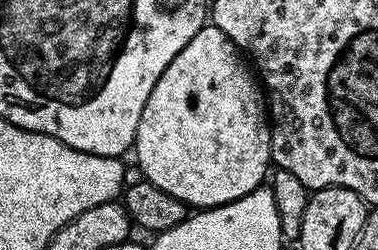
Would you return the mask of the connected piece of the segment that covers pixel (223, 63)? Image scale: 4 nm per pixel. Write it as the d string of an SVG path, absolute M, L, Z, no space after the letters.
M212 24L202 26L200 32L196 32L196 36L192 36L192 40L188 40L188 44L184 44L182 51L172 60L172 64L168 64L168 68L164 68L160 80L156 80L156 88L152 88L152 96L148 96L148 104L144 104L144 112L140 116L140 124L134 137L132 150L133 153L138 153L138 166L142 169L141 177L145 181L156 184L156 188L168 192L168 196L176 196L176 200L180 200L188 208L223 206L232 200L240 200L240 196L248 196L248 192L257 190L267 181L266 166L271 165L268 106L264 101L259 79L255 77L251 67L244 61L238 47L232 40L228 40L228 36L224 36L224 32L220 32L220 28L216 28Z

